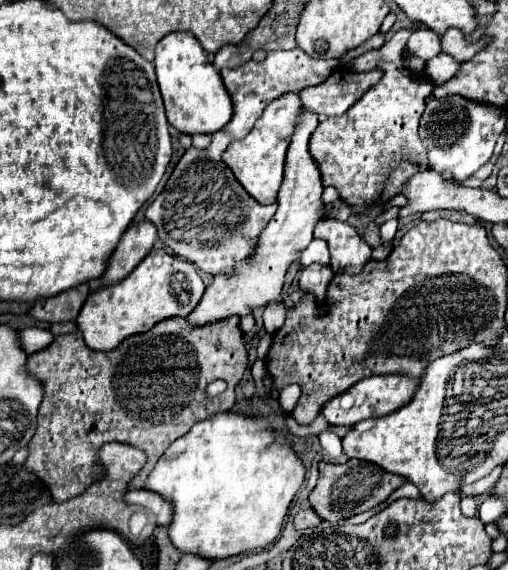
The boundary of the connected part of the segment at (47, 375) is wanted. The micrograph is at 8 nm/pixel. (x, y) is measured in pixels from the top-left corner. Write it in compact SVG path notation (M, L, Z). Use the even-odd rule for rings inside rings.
M169 317L165 321L159 321L153 329L145 333L127 337L111 351L89 349L79 331L61 335L47 349L27 357L27 373L41 381L45 395L37 415L35 437L31 437L27 445L29 457L25 461L25 469L29 473L35 473L35 477L39 477L47 485L53 501L65 501L83 493L87 485L91 485L91 481L99 477L99 465L95 463L97 449L107 441L119 441L137 447L147 455L145 467L131 481L133 489L141 489L147 473L155 467L155 461L177 437L185 435L195 423L233 407L236 402L235 388L247 365L247 351L244 333L239 329L239 317L219 319L203 327L187 325L185 317ZM215 379L225 379L229 391L211 399L205 395L205 387ZM115 411L125 411L123 415L137 415L137 419L111 419Z

